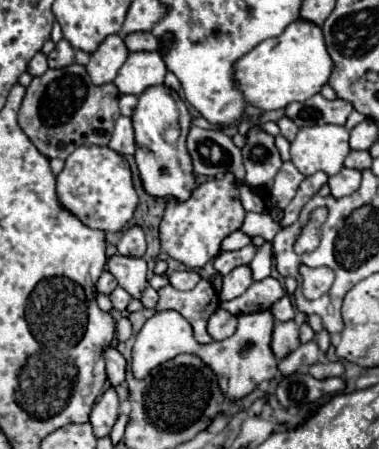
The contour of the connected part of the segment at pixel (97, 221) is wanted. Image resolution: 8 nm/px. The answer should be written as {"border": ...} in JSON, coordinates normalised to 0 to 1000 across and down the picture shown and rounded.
{"border":[[[256,323],[208,327],[172,354],[166,381],[150,390],[150,434],[172,465],[182,465],[193,479],[203,479],[230,506],[266,510],[266,514],[314,514],[319,506],[330,506],[330,497],[351,483],[351,470],[361,461],[361,430],[346,408],[340,363],[330,359],[325,345],[303,341],[298,332],[256,327]]]}

